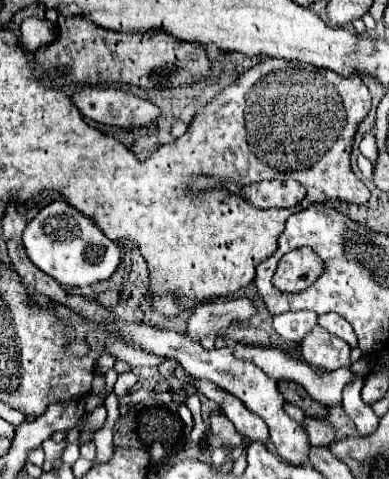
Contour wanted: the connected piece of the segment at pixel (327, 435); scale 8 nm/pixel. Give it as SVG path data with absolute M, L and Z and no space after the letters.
M304 418L304 428L310 440L310 446L328 446L334 442L334 428L326 420L316 418Z

